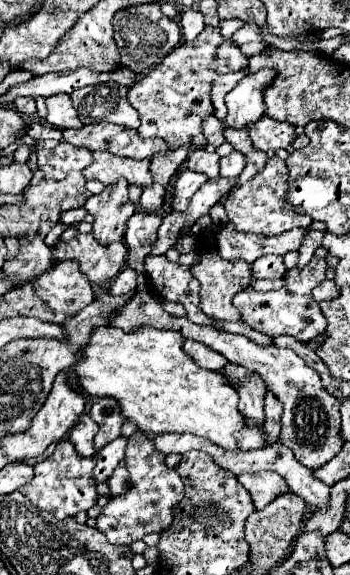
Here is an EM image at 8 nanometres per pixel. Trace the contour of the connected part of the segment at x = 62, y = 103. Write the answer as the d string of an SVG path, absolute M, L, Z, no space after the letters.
M52 95L46 99L46 109L48 109L48 117L46 121L50 121L52 125L56 125L58 129L68 129L74 127L78 129L82 125L74 105L72 105L72 97L70 95Z

